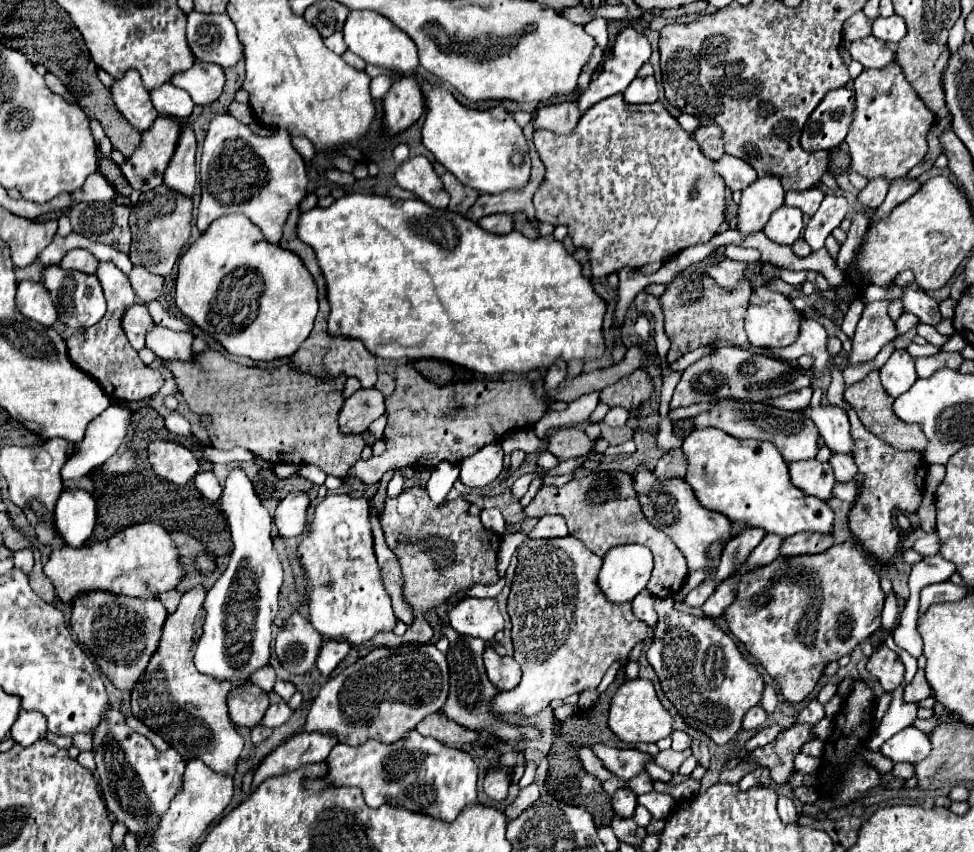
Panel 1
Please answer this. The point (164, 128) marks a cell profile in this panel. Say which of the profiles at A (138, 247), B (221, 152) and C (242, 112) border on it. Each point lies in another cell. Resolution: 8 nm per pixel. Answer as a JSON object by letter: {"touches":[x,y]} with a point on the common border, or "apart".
{"A":{"touches":[152,188]},"B":"apart","C":"apart"}

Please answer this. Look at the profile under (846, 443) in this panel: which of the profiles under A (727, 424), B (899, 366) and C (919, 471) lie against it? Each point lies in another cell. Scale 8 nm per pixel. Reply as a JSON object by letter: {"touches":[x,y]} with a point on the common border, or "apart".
{"A":{"touches":[810,420]},"B":"apart","C":{"touches":[849,424]}}

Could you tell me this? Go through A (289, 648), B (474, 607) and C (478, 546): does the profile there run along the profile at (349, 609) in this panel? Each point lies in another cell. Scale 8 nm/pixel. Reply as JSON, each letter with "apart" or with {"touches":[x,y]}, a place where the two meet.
{"A":{"touches":[315,628]},"B":"apart","C":{"touches":[371,638]}}

